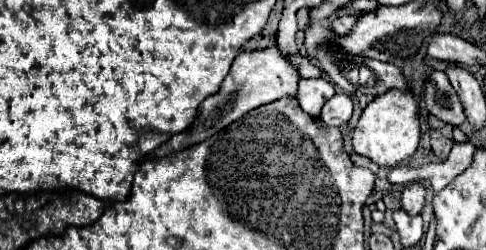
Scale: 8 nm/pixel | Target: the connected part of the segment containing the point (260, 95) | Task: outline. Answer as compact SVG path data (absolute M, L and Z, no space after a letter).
M270 46L270 48L264 48L264 50L256 50L256 52L240 52L236 56L236 60L234 60L228 76L224 78L220 90L216 94L208 96L200 104L198 116L192 122L192 126L188 130L180 132L180 134L174 134L170 140L166 140L164 144L160 144L146 158L164 158L168 154L174 154L174 152L180 152L180 150L188 150L188 148L192 148L192 146L208 140L216 132L224 130L232 122L240 120L250 110L262 106L262 104L270 104L274 100L280 100L284 96L294 96L298 80L300 80L300 76L296 74L296 68L292 68L284 60L284 56L278 52L276 46Z

